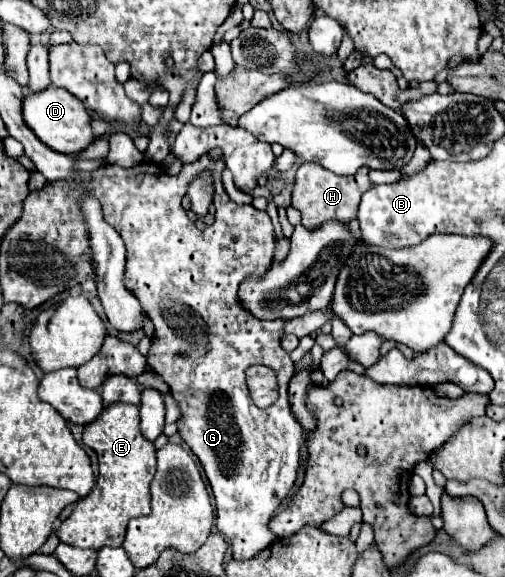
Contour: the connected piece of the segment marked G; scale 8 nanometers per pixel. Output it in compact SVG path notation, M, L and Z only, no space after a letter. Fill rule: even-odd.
M203 154L197 162L183 164L177 176L171 176L163 166L151 162L141 162L133 168L107 164L93 172L83 172L83 182L85 188L89 188L99 198L107 224L111 224L125 240L125 286L137 296L143 312L155 324L155 336L151 340L147 364L169 384L179 406L179 436L199 458L209 478L217 506L217 530L229 540L235 560L249 560L277 540L267 524L295 484L305 430L295 418L287 396L287 384L293 376L293 362L281 348L285 320L259 320L251 316L251 312L247 312L239 300L239 284L251 276L263 278L271 268L276 247L273 224L265 210L239 206L229 200L221 182L223 168L223 156L211 158L209 154ZM205 168L213 170L213 204L217 212L211 226L197 230L187 218L181 200L191 178ZM253 364L265 364L277 374L279 398L265 410L255 406L245 384L245 370Z

